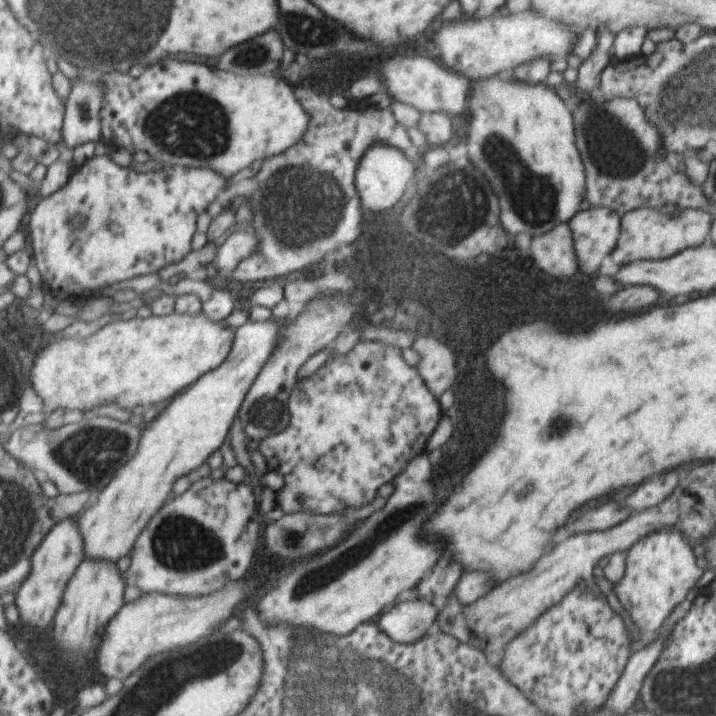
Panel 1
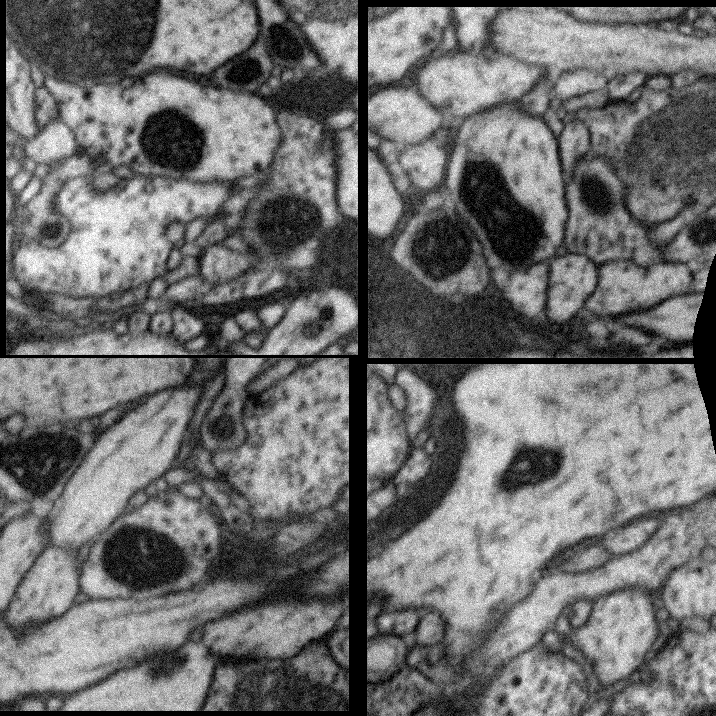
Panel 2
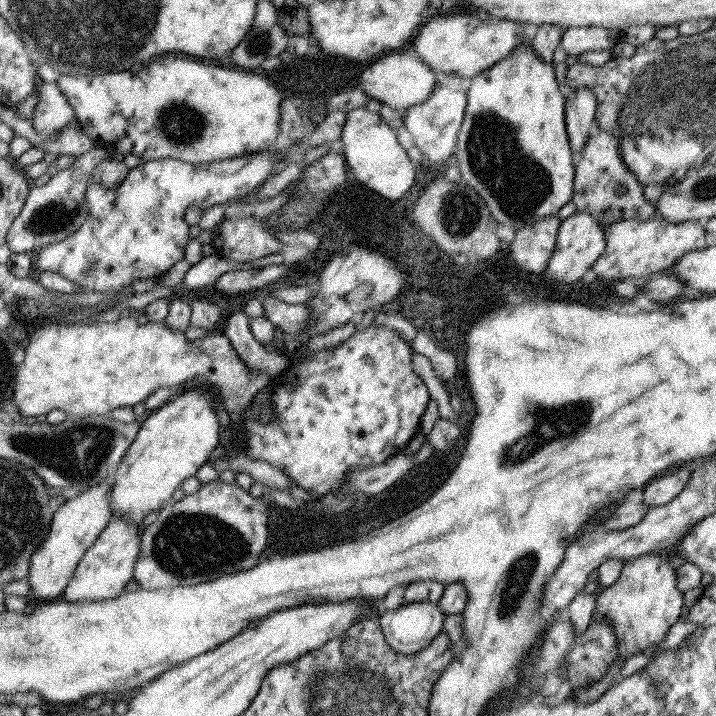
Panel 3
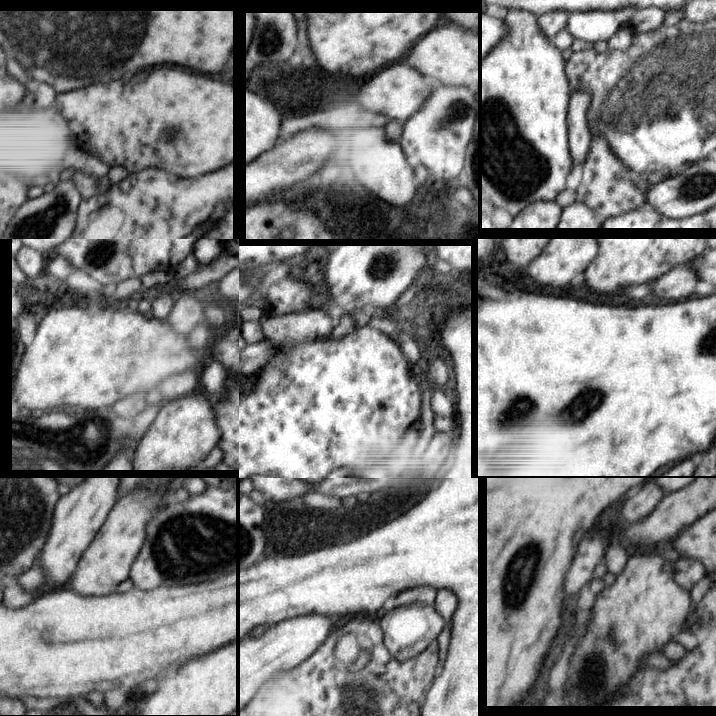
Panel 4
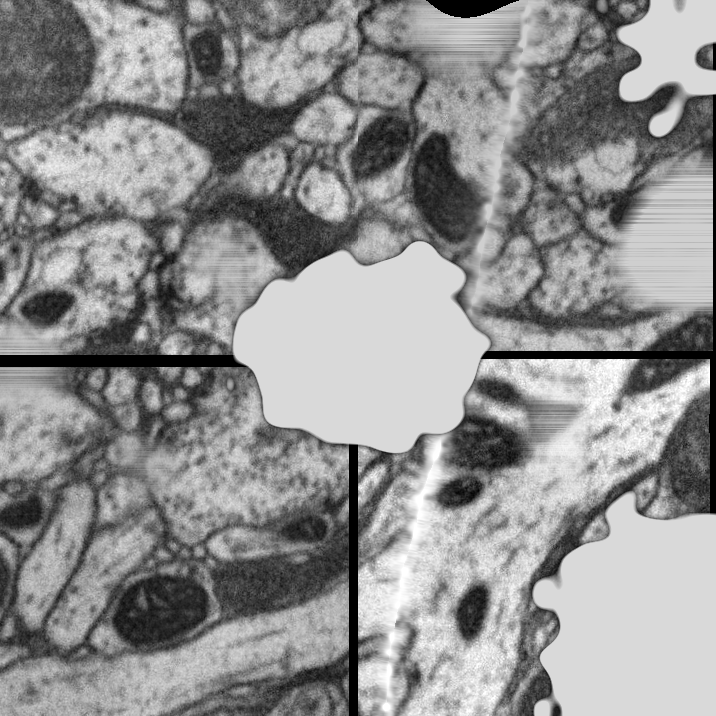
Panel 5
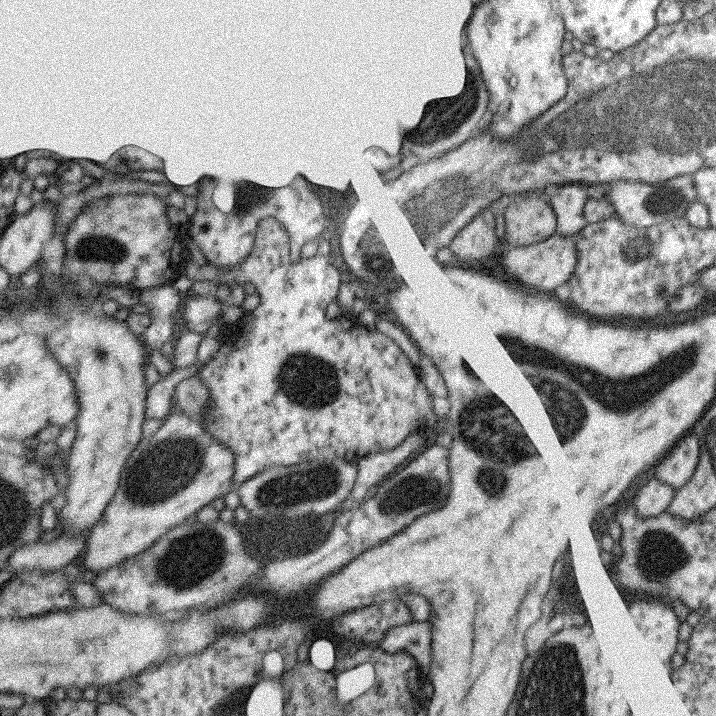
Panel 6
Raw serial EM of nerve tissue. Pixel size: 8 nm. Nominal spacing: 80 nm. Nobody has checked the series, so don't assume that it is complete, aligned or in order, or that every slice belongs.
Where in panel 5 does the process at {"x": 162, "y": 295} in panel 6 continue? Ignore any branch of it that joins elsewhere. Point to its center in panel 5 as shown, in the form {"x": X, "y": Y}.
{"x": 124, "y": 386}

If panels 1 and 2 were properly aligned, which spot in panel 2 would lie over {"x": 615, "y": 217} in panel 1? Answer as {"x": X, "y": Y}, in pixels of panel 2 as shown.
{"x": 600, "y": 262}

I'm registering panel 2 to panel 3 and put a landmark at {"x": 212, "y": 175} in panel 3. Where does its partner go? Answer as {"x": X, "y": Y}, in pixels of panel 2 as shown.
{"x": 195, "y": 192}

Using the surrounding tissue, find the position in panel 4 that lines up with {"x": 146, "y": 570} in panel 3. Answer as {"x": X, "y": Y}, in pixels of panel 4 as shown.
{"x": 143, "y": 569}

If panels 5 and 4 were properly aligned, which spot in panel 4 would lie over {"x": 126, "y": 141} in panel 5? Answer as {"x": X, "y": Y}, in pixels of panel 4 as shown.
{"x": 172, "y": 101}

